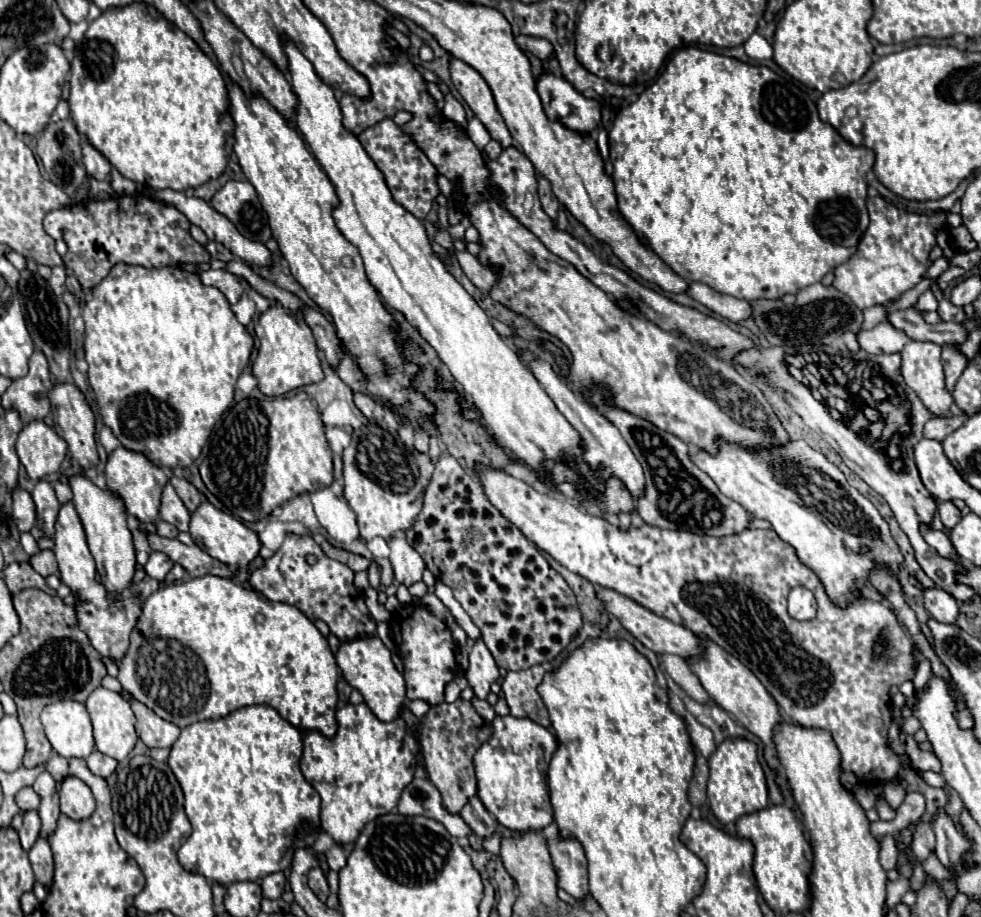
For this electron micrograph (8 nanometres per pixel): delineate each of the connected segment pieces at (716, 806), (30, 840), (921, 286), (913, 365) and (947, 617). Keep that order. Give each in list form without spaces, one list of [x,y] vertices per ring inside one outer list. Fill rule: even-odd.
[[[726,738],[708,758],[708,768],[708,802],[720,824],[736,822],[736,818],[768,806],[766,778],[758,762],[758,750],[754,742],[744,738]]]
[[[36,810],[24,812],[24,826],[20,828],[18,834],[20,834],[20,842],[22,842],[24,850],[28,850],[36,842],[38,834],[40,834],[40,816]]]
[[[923,279],[920,281],[914,288],[902,294],[900,299],[894,302],[894,304],[888,308],[888,314],[890,314],[890,312],[894,312],[894,310],[902,310],[909,307],[914,307],[919,296],[930,288],[934,282],[934,279]]]
[[[908,342],[902,350],[902,376],[934,416],[946,416],[952,400],[944,384],[940,346],[930,342]]]
[[[942,588],[924,590],[924,606],[932,618],[944,624],[954,624],[958,618],[958,602],[952,594]]]

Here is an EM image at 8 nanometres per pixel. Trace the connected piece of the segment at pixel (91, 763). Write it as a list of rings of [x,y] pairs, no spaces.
[[[94,750],[90,756],[88,756],[88,768],[92,774],[96,776],[102,776],[102,778],[108,778],[114,770],[116,770],[116,760],[110,758],[110,756],[104,756],[102,752]]]

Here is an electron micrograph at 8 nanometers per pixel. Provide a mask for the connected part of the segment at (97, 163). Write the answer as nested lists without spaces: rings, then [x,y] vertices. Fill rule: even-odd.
[[[84,136],[80,140],[80,146],[82,146],[82,152],[84,152],[84,168],[86,168],[86,172],[90,176],[94,176],[96,180],[108,180],[112,164]]]

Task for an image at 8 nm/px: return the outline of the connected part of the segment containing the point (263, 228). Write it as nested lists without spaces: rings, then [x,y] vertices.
[[[230,180],[210,200],[212,208],[224,214],[238,232],[252,240],[266,244],[270,240],[270,226],[266,212],[260,206],[258,194],[250,182]]]

